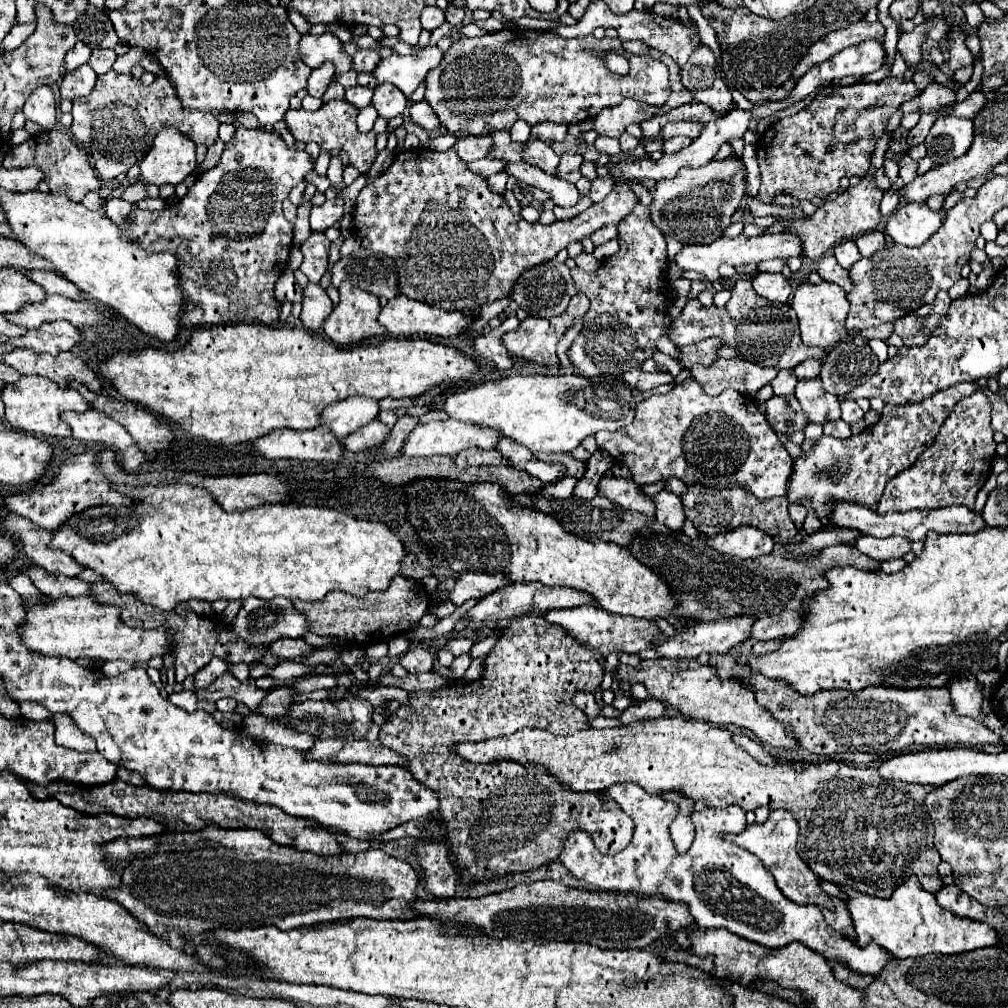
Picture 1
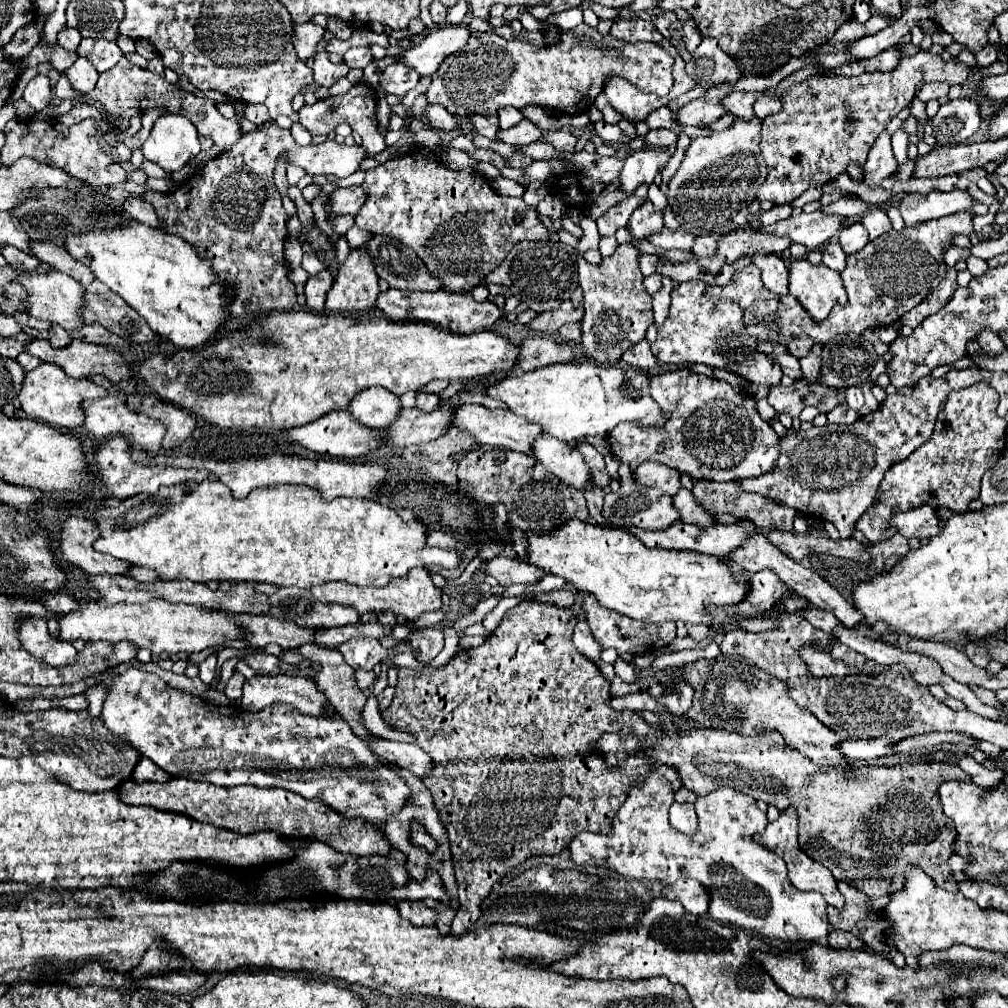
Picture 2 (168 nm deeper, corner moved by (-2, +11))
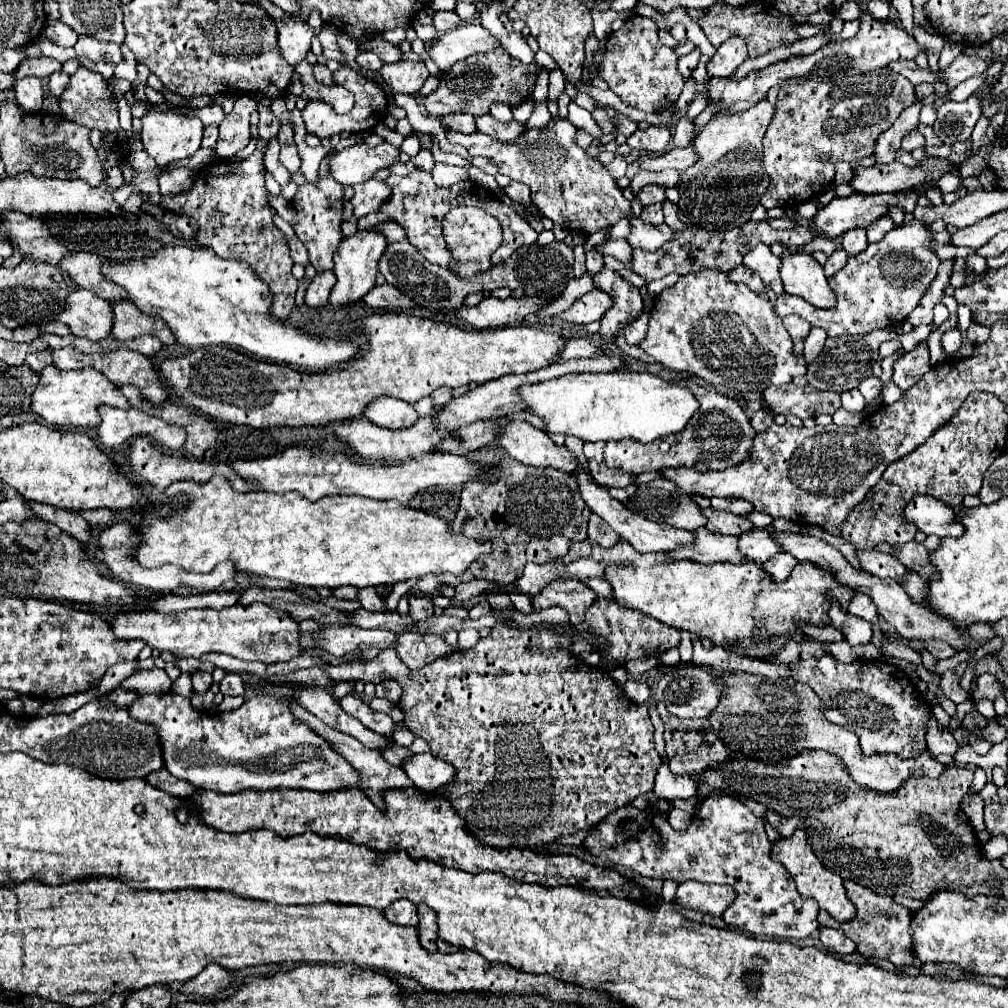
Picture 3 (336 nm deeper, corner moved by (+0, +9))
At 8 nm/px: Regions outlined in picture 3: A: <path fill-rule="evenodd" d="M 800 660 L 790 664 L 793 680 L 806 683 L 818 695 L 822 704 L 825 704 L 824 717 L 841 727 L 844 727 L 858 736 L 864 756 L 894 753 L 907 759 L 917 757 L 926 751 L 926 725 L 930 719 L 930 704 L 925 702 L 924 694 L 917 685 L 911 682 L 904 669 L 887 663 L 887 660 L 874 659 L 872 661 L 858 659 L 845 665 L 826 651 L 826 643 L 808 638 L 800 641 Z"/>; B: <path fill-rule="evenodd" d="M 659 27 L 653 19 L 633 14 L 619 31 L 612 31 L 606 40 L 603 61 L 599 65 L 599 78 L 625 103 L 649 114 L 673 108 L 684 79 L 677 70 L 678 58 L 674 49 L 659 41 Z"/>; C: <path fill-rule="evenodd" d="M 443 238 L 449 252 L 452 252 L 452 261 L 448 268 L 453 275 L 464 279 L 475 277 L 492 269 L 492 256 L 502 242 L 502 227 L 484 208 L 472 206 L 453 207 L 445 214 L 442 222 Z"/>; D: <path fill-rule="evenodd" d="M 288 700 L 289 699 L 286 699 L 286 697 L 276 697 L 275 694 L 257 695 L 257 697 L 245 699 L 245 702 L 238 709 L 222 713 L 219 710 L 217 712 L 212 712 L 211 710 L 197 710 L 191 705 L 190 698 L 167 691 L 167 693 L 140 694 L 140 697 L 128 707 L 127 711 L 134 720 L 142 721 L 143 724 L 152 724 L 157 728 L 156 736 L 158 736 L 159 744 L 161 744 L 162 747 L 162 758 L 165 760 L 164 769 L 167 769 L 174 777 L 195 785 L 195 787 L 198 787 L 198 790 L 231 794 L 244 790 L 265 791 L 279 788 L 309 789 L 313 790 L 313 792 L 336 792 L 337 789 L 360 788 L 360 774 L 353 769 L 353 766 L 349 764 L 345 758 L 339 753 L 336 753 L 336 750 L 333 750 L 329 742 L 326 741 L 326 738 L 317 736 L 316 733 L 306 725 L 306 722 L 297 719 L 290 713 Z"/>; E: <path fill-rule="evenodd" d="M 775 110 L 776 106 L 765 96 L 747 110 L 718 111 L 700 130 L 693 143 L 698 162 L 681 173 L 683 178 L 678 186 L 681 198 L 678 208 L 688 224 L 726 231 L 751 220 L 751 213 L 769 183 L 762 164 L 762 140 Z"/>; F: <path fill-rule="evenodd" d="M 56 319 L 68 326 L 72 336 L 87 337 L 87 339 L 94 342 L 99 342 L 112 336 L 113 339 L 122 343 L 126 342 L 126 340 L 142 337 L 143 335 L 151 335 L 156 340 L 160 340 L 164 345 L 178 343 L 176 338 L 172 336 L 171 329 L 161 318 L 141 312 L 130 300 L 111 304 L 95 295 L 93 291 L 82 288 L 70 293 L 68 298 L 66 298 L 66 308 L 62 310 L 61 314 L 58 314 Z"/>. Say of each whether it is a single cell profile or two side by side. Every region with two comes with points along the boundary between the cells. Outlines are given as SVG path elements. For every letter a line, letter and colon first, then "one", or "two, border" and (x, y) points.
A: one
B: one
C: one
D: one
E: one
F: two, border (112, 304), (113, 320), (110, 330), (112, 335)

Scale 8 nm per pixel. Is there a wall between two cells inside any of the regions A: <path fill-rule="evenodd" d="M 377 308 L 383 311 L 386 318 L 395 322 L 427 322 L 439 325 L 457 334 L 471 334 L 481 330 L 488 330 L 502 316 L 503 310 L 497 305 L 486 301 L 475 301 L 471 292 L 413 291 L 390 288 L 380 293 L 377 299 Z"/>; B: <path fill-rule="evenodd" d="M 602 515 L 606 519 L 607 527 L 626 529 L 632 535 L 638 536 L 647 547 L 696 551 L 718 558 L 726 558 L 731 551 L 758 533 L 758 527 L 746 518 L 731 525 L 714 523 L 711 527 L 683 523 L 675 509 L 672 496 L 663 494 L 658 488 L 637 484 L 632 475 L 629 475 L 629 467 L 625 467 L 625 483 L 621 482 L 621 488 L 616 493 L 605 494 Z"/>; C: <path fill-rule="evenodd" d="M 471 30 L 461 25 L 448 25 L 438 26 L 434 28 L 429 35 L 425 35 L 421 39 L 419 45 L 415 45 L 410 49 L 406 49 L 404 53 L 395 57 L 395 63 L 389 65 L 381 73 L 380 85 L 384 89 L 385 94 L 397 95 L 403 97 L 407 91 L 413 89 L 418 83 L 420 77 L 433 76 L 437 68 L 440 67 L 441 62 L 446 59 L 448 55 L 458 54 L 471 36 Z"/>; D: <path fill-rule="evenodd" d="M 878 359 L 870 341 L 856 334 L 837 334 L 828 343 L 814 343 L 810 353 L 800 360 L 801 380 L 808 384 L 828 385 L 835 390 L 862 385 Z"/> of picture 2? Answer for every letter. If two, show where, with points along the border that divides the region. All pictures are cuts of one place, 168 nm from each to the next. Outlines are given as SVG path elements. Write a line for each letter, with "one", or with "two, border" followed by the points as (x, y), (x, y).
A: one
B: two, border (679, 520), (663, 529), (643, 530), (638, 527), (627, 529)
C: two, border (396, 62), (403, 62), (410, 66), (420, 76)
D: two, border (822, 344), (819, 372), (819, 380), (822, 383)

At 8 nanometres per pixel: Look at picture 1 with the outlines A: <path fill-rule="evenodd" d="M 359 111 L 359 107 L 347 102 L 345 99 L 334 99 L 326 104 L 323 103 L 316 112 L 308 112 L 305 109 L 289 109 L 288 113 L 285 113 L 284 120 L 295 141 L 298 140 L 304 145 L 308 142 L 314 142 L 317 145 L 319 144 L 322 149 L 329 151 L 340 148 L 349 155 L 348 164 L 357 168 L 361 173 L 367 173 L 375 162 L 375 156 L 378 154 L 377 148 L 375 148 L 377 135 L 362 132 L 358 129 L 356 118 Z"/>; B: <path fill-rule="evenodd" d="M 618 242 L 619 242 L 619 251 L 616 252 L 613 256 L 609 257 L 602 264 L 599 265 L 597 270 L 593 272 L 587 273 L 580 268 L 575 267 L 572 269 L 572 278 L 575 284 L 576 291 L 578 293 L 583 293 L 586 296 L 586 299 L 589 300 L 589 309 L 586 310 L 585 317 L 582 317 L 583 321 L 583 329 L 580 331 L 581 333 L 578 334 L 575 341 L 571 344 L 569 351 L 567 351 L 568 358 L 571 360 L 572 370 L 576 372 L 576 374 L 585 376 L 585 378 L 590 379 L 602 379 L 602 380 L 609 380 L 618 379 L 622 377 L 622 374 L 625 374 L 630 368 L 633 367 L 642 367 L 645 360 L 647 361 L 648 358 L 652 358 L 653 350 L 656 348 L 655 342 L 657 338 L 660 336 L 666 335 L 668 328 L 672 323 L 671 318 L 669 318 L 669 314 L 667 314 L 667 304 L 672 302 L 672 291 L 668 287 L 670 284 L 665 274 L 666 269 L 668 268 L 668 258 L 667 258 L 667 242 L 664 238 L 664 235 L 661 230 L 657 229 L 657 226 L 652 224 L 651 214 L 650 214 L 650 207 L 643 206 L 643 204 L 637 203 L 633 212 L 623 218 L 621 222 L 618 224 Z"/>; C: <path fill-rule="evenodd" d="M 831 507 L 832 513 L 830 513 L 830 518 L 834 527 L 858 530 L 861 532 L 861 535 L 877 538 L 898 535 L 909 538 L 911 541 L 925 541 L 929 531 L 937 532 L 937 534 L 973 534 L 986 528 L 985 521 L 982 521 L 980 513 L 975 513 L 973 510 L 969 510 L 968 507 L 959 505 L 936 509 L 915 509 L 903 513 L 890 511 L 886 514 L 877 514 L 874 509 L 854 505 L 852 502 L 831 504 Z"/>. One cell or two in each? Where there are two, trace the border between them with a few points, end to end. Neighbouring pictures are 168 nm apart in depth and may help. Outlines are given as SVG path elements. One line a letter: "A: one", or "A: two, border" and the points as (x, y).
A: one
B: one
C: one

